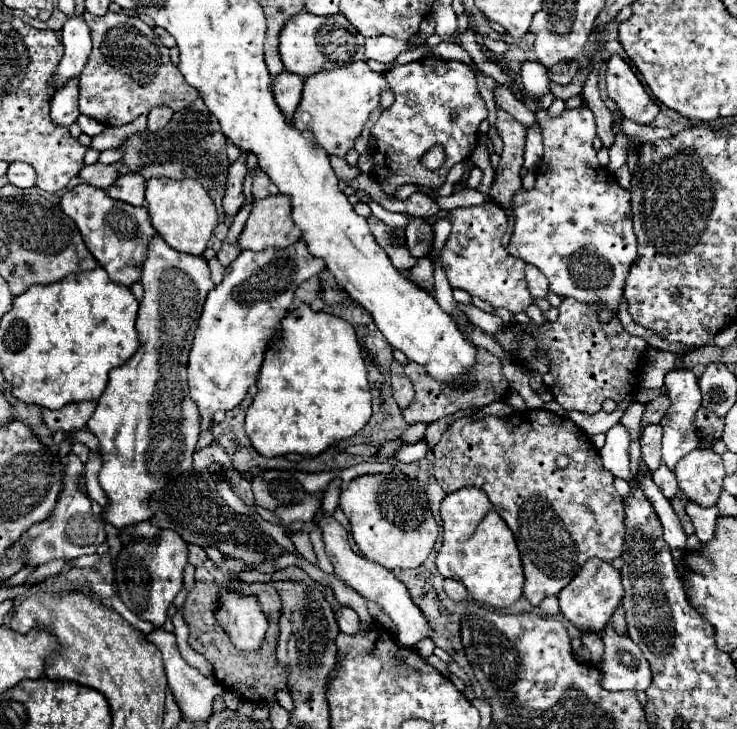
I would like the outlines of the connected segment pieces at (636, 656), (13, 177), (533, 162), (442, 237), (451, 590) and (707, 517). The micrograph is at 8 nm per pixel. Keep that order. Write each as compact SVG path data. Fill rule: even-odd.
M612 623L606 625L602 641L602 687L610 691L646 691L652 683L652 673L648 661L642 657L640 647L630 637L616 635Z
M12 161L10 167L8 167L8 173L6 173L8 181L20 189L28 189L28 187L34 187L36 185L36 175L34 175L34 169L20 163L20 161Z
M536 121L536 129L526 129L526 151L524 151L524 167L534 169L542 157L542 133Z
M438 219L433 224L433 229L435 236L433 246L436 253L440 253L440 249L444 246L444 243L450 234L451 224L447 219Z
M444 579L444 591L456 603L464 603L468 599L466 587L460 581L456 581L456 579Z
M688 503L686 513L690 515L690 519L694 523L696 537L700 539L700 543L706 545L708 541L712 541L712 537L716 533L716 521L720 517L718 507L700 507L696 503Z

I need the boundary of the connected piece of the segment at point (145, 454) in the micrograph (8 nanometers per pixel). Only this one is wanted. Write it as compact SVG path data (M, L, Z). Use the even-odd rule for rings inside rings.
M154 235L148 245L140 281L144 285L144 299L140 303L136 329L140 333L142 345L136 355L132 355L122 367L110 371L106 391L88 419L88 429L98 437L104 459L98 475L98 481L110 499L110 507L104 511L104 519L118 529L148 521L152 517L152 511L148 509L148 495L166 485L172 477L188 471L192 465L192 453L200 435L200 427L198 409L188 397L186 361L204 299L214 287L210 281L208 263L204 259L190 259L190 255L174 251L166 245L166 241L162 241L160 235Z

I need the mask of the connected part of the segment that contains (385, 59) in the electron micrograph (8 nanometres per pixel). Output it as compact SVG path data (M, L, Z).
M392 37L366 39L366 59L376 59L380 63L392 63L402 51L410 49L412 41L400 41Z

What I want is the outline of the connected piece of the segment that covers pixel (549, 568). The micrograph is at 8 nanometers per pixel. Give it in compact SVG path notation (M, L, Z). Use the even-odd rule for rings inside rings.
M524 409L510 417L486 417L480 421L458 417L432 453L434 475L446 493L454 493L462 487L480 487L488 493L498 515L514 533L526 577L524 597L532 605L538 605L550 595L558 595L588 559L598 557L602 561L612 561L622 555L624 509L622 497L614 489L614 475L604 469L598 451L572 421L546 409ZM560 453L570 459L564 469L558 469L556 465Z

